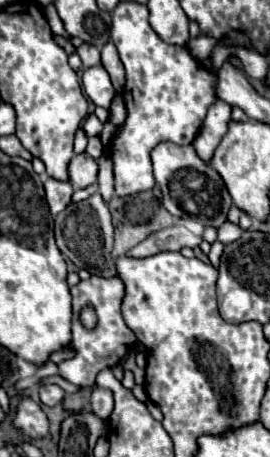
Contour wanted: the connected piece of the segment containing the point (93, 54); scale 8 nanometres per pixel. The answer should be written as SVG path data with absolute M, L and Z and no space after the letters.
M83 43L81 47L77 47L77 55L81 57L83 67L95 67L95 65L99 65L99 63L101 63L99 49L97 49L97 47L93 47L93 45Z

